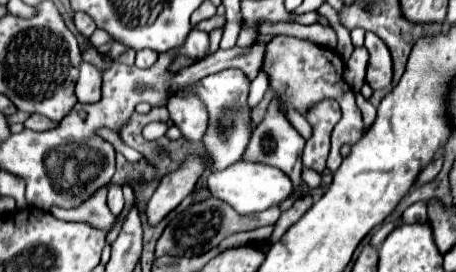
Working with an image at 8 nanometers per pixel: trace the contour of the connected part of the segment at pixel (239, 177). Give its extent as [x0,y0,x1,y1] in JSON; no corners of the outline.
[207,159,291,215]

